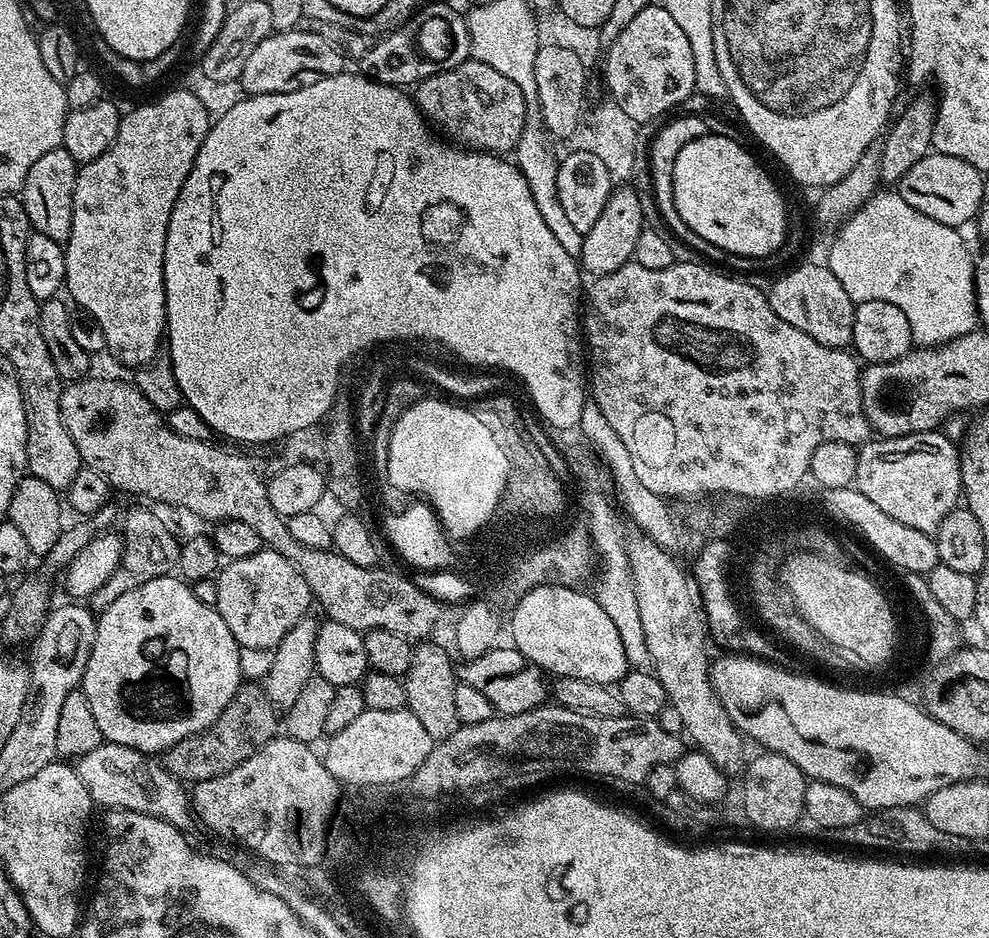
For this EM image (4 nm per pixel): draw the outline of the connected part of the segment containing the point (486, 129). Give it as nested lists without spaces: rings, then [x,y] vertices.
[[[471,58],[456,68],[421,80],[415,85],[414,99],[421,112],[441,133],[457,136],[452,138],[469,150],[493,154],[508,154],[515,149],[528,113],[522,90],[518,90],[510,78],[498,74],[498,70],[486,66],[486,62]]]

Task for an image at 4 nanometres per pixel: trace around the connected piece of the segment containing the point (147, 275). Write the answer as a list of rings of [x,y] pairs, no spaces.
[[[176,88],[149,104],[140,104],[137,108],[125,111],[120,118],[118,138],[102,154],[102,158],[94,158],[89,164],[83,165],[76,173],[74,186],[74,222],[70,230],[70,238],[64,244],[64,257],[66,258],[66,292],[72,295],[71,303],[77,309],[94,314],[98,318],[98,326],[102,326],[102,334],[106,334],[106,349],[113,352],[129,370],[135,370],[144,364],[149,364],[156,352],[161,351],[162,341],[166,336],[164,323],[166,322],[166,290],[164,289],[164,251],[166,250],[166,230],[170,226],[170,214],[174,210],[174,202],[178,202],[178,190],[182,190],[182,182],[186,182],[186,174],[194,166],[194,158],[198,158],[198,150],[206,138],[210,127],[208,108],[192,92],[184,88]]]

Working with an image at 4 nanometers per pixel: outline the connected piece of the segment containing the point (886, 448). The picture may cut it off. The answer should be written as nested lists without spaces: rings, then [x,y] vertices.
[[[940,430],[869,439],[858,448],[858,474],[854,486],[862,494],[866,494],[866,498],[870,498],[874,506],[890,514],[890,518],[895,518],[905,526],[911,526],[913,530],[934,534],[938,526],[942,526],[942,518],[946,518],[946,514],[950,514],[962,500],[960,448],[951,443],[955,444]]]

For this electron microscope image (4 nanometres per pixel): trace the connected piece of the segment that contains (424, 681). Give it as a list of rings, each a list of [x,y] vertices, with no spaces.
[[[420,642],[415,645],[412,654],[412,664],[408,673],[403,677],[402,683],[406,694],[407,709],[426,726],[426,734],[432,736],[433,741],[439,742],[450,738],[454,730],[460,728],[458,710],[454,708],[454,690],[458,683],[458,672],[452,669],[452,660],[448,652],[440,644],[433,642]]]

